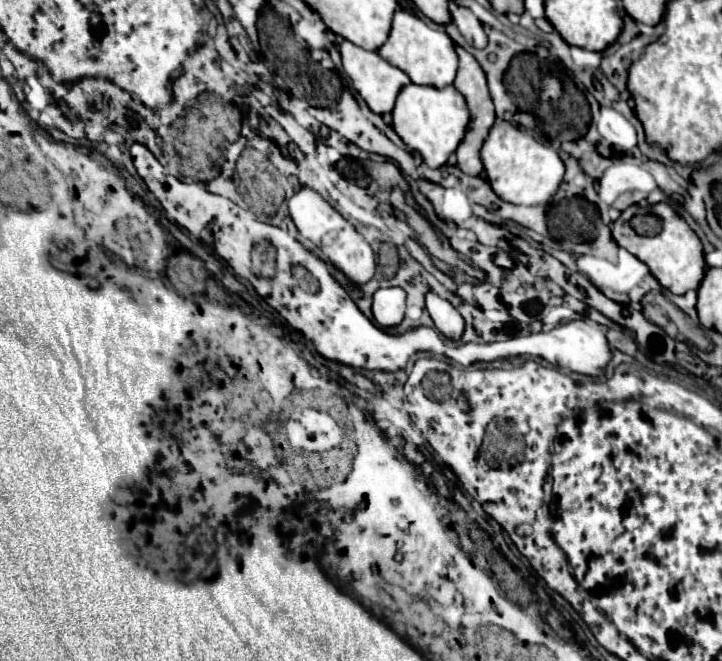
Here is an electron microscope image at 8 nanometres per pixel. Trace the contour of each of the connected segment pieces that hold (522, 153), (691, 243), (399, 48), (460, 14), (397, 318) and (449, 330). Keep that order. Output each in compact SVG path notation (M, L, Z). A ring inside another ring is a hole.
M497 121L491 127L489 137L481 147L481 161L493 191L513 205L549 203L565 175L565 165L553 147L541 145L527 131L511 125L509 121Z
M657 203L651 205L651 211L663 221L663 231L655 237L641 237L637 235L629 221L631 217L644 214L646 208L642 208L638 204L634 204L621 212L620 217L613 223L611 231L613 231L613 239L617 241L619 247L625 247L629 253L633 253L637 259L641 259L643 263L647 263L647 267L651 269L651 273L657 277L657 281L667 287L671 293L675 295L683 295L689 289L699 289L699 283L705 275L705 251L703 251L703 243L697 237L697 233L685 223L683 217L679 217L673 207L669 203Z
M401 9L395 11L389 39L379 49L379 55L391 65L405 71L409 79L417 85L447 87L453 83L453 75L457 73L457 53L455 53L455 43L451 41L451 37L445 31L435 31L427 27L417 15L401 11Z
M459 5L459 7L455 7L455 9L451 11L451 15L453 15L453 23L459 27L461 35L465 37L465 41L467 41L469 45L473 45L473 47L477 47L477 49L481 49L481 47L487 45L487 35L485 35L485 31L483 31L483 25L481 25L481 21L471 13L471 9Z
M401 287L377 289L373 295L373 317L381 327L399 325L405 313L405 291Z
M429 291L425 295L425 305L427 311L435 323L435 327L447 337L447 339L461 339L463 335L463 317L459 315L459 311L443 297L439 297L437 293Z

